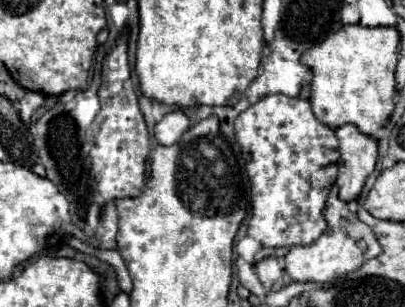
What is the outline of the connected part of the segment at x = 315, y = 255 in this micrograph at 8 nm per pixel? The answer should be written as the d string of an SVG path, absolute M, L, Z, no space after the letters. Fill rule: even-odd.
M333 184L333 188L329 190L323 216L327 222L327 230L321 234L321 238L309 246L293 246L285 256L285 272L297 282L331 282L357 270L365 260L381 254L381 244L377 236L365 222L357 218L357 214L347 208L347 202L339 198L337 184Z

